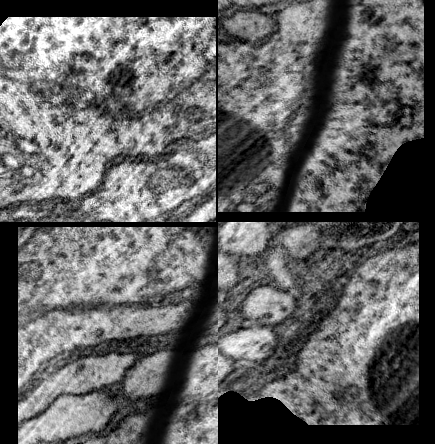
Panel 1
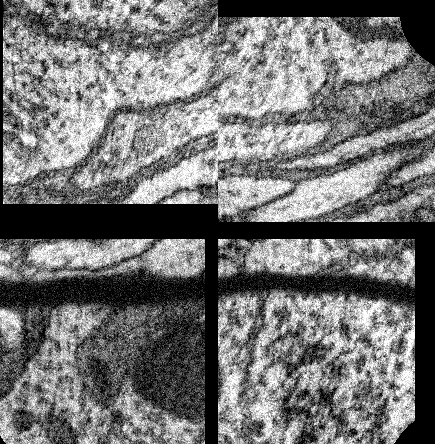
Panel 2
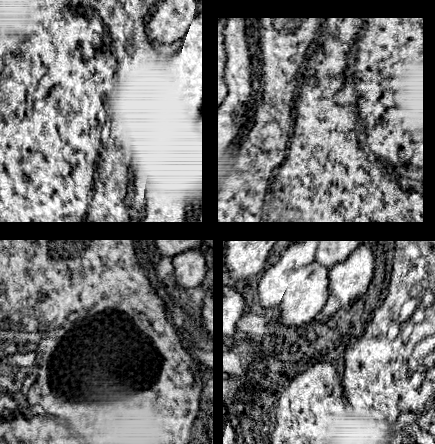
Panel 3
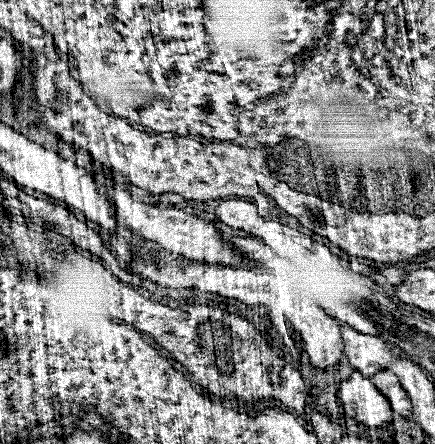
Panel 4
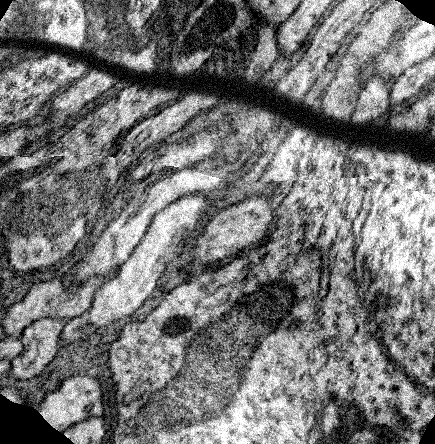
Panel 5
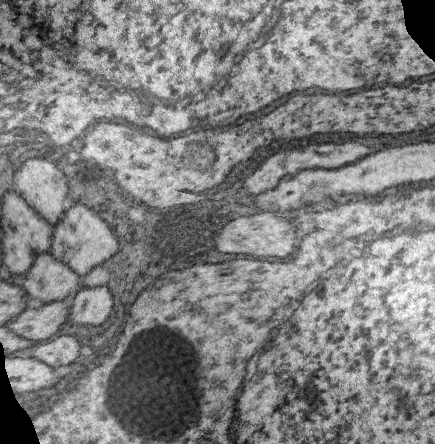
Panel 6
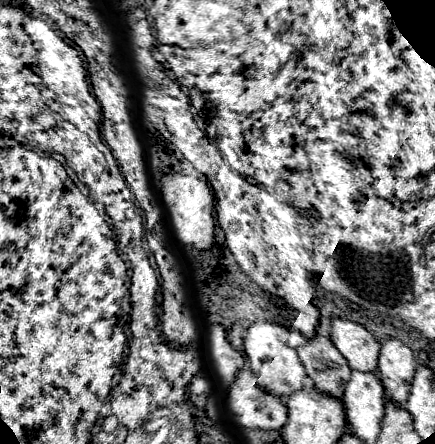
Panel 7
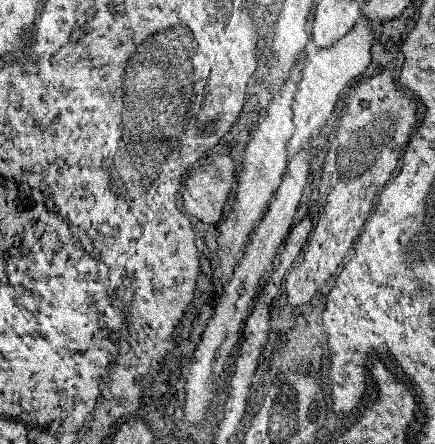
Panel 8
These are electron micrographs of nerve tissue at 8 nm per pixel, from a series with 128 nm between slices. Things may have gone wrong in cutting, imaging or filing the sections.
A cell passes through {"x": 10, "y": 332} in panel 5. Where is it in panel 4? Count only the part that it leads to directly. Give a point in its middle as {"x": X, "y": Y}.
{"x": 321, "y": 335}

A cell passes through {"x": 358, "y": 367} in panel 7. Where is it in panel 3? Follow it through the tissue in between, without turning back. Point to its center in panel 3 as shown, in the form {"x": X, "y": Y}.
{"x": 190, "y": 267}

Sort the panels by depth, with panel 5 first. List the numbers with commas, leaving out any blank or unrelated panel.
5, 8, 4, 2, 1, 3, 6, 7

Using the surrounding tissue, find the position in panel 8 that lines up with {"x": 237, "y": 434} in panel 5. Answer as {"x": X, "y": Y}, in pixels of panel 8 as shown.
{"x": 118, "y": 55}

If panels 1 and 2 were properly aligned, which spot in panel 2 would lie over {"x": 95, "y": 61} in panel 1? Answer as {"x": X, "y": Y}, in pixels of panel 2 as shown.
{"x": 93, "y": 34}

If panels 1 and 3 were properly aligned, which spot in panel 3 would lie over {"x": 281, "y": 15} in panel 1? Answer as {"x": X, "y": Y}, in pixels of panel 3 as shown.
{"x": 164, "y": 50}

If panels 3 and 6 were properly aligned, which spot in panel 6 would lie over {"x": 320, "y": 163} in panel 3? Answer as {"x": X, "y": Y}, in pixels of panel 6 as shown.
{"x": 305, "y": 52}

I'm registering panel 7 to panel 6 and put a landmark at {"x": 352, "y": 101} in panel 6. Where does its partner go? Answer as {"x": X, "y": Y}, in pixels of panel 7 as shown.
{"x": 105, "y": 97}

